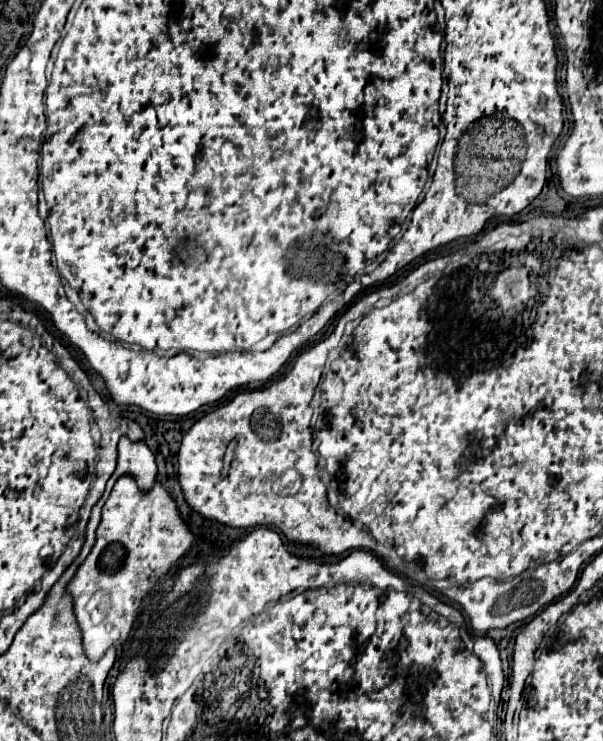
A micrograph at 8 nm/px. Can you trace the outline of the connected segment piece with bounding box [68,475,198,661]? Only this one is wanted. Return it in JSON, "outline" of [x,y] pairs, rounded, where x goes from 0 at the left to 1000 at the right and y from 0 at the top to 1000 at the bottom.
{"outline":[[[212,641],[192,649],[169,687],[159,735],[113,789],[146,889],[163,892],[182,870],[202,870],[212,862],[235,806],[279,773],[289,757],[315,744],[325,727],[302,703],[292,676],[262,649],[245,665],[235,665]]]}

